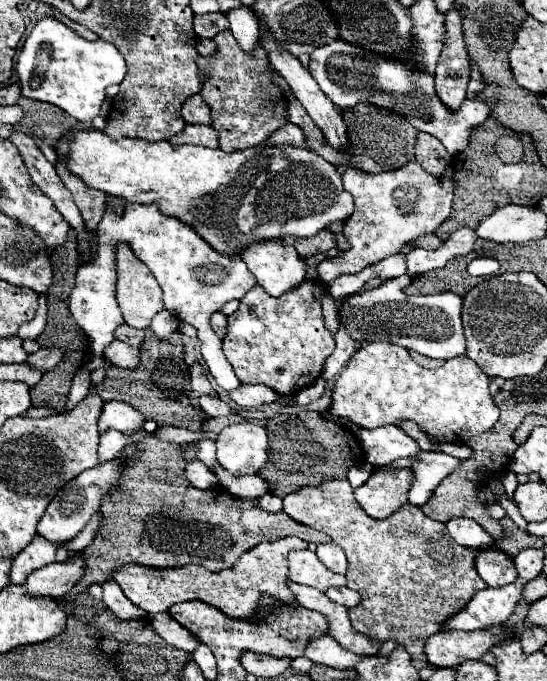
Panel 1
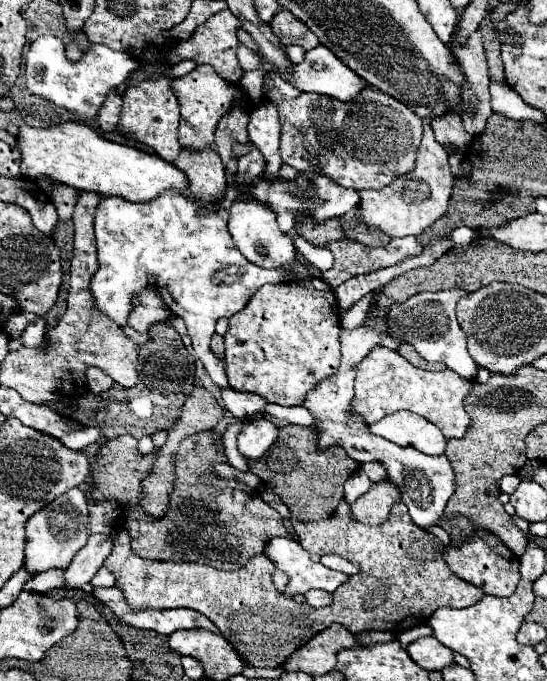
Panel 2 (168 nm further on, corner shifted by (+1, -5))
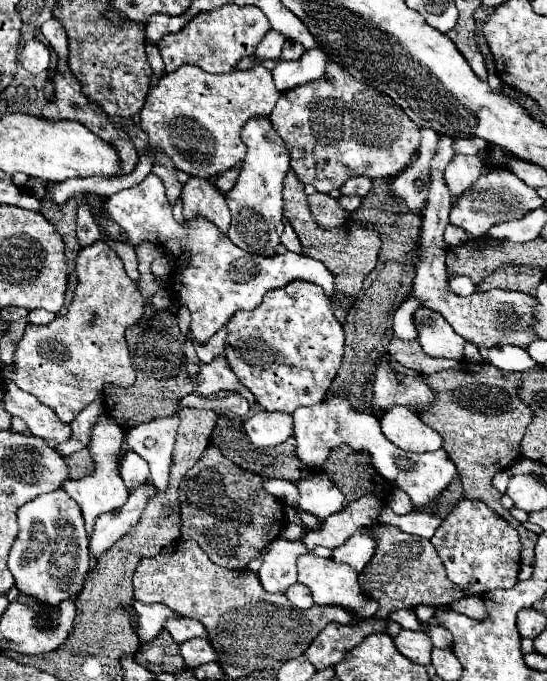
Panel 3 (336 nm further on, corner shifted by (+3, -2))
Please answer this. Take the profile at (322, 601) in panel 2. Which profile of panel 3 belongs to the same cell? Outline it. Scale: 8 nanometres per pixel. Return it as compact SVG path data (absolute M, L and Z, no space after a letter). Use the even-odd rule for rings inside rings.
M295 584L295 586L289 586L289 590L285 590L285 596L289 598L289 602L293 602L293 606L301 608L301 610L307 610L311 608L315 602L313 602L313 596L311 592L307 590L305 584Z

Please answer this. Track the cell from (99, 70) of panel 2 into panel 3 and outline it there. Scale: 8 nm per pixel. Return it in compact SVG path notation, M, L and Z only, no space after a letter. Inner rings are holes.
M29 40L25 42L19 60L27 72L39 74L39 72L45 72L51 64L51 50L47 44L39 40Z

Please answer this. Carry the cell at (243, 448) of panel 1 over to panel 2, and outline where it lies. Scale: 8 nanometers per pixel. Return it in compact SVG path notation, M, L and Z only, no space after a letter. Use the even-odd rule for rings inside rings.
M261 413L257 419L247 421L241 427L241 433L237 437L239 451L245 459L257 461L277 441L277 437L279 437L279 425Z

